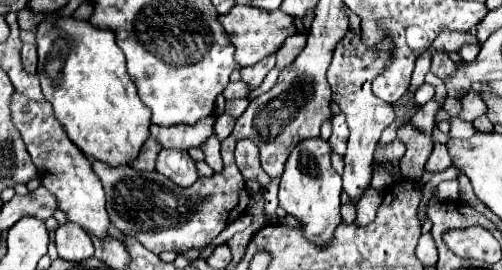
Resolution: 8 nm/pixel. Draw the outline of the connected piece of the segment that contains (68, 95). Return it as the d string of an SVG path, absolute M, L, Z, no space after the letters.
M46 17L38 25L36 33L38 43L38 77L42 83L44 97L54 107L54 117L68 133L70 141L76 143L76 147L96 161L102 161L110 167L122 167L132 163L144 141L150 137L150 109L140 101L136 93L134 81L128 77L126 71L126 57L122 49L118 49L114 33L108 29L96 29L88 25L88 21L76 21L72 17L50 21Z

